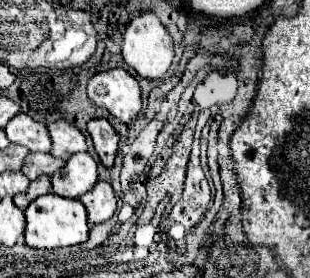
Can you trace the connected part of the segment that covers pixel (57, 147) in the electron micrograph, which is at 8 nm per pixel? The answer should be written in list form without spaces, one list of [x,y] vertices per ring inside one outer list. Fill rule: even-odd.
[[[58,120],[58,122],[50,122],[46,126],[48,126],[50,138],[52,138],[52,150],[50,150],[52,156],[68,160],[76,152],[86,152],[84,134],[78,128],[74,128],[70,122]]]

